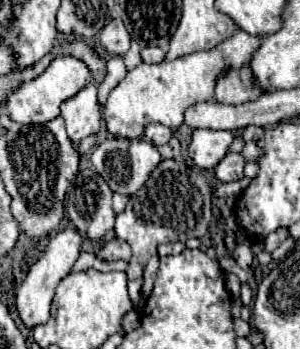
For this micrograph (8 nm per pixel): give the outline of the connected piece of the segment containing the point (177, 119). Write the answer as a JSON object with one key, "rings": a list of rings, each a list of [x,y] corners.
{"rings":[[[237,31],[233,37],[225,39],[211,51],[197,51],[161,65],[141,63],[139,67],[131,69],[125,79],[119,81],[119,85],[109,93],[107,103],[103,107],[107,131],[117,139],[141,139],[149,123],[161,123],[169,129],[177,129],[183,123],[185,107],[213,99],[217,75],[229,67],[239,69],[241,65],[247,65],[257,47],[259,37],[247,35],[245,31]]]}

